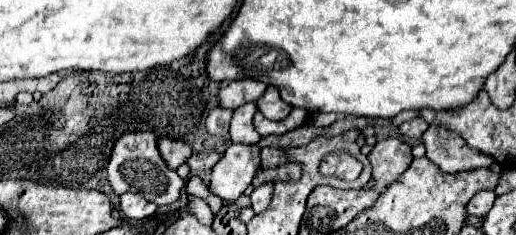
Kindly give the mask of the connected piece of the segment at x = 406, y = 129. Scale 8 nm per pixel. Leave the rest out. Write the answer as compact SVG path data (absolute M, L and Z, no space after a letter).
M413 118L413 120L409 120L409 122L403 122L401 126L399 126L399 134L403 136L403 138L407 138L407 140L419 140L421 136L423 136L423 132L427 130L427 122L423 120L423 118Z

